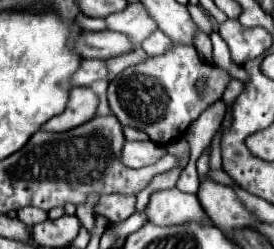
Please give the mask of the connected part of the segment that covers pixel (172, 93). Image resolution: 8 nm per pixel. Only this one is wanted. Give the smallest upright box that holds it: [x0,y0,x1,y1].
[107,46,233,146]

